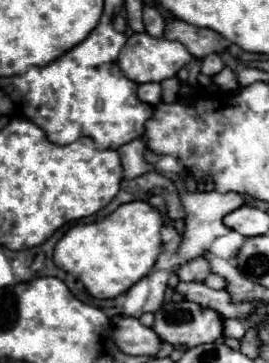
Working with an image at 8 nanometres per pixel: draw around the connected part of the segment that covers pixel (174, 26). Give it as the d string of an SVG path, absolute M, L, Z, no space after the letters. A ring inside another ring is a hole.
M173 19L165 25L165 39L175 39L179 43L183 43L187 47L187 51L191 55L195 55L197 59L213 53L221 53L225 47L221 43L217 43L217 33L211 29L201 29L201 27L193 27L185 21Z

